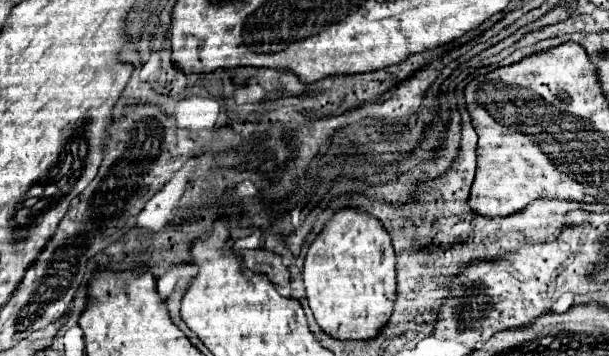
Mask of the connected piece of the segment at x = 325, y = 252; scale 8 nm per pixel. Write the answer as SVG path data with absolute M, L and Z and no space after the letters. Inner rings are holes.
M340 208L312 240L304 258L304 286L312 314L322 330L342 340L374 338L392 314L396 260L388 230L362 210Z

